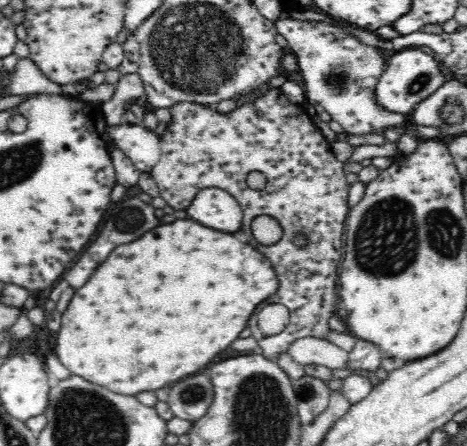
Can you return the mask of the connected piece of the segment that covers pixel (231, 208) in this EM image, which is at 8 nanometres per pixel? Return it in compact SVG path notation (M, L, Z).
M208 187L197 192L186 209L188 218L198 220L210 228L236 232L243 226L240 203L228 191Z

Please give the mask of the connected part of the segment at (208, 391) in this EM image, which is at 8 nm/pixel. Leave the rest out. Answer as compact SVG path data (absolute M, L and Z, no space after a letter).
M194 376L174 384L167 400L175 416L192 423L206 416L214 402L214 386L208 376Z

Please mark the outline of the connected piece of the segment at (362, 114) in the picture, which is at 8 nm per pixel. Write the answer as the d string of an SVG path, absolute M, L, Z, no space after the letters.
M288 16L275 21L275 25L277 33L287 40L286 51L296 57L300 76L302 76L304 88L306 88L307 103L322 105L324 111L332 117L332 121L340 123L342 129L351 136L370 134L376 129L389 126L405 127L408 120L405 115L386 113L384 108L376 105L376 86L388 65L386 55L380 52L378 47L365 44L358 39L358 36L350 33L346 27L342 27L334 21L299 20Z

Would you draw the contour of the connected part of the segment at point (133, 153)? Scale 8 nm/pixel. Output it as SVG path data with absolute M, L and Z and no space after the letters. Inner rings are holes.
M146 126L108 127L108 136L142 174L150 175L151 169L160 161L161 137Z

